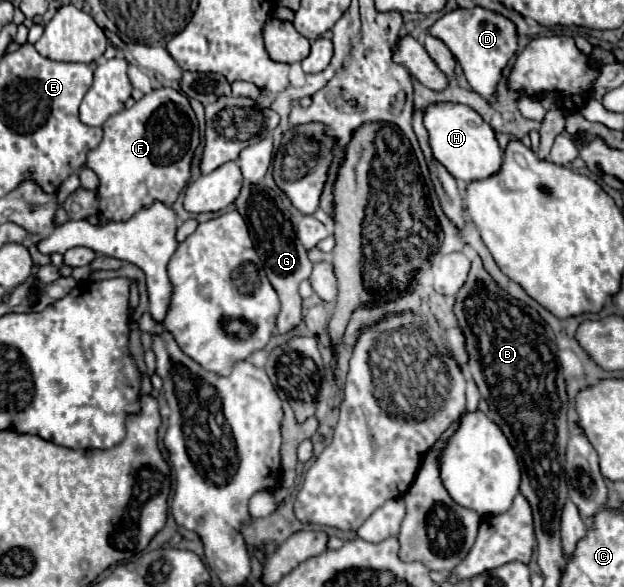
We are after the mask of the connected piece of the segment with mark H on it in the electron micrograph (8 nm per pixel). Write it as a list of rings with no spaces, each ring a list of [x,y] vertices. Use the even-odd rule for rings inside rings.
[[[453,102],[429,104],[423,114],[427,132],[431,138],[433,156],[457,178],[457,180],[481,180],[495,174],[501,168],[503,152],[495,140],[493,128],[469,106]]]

